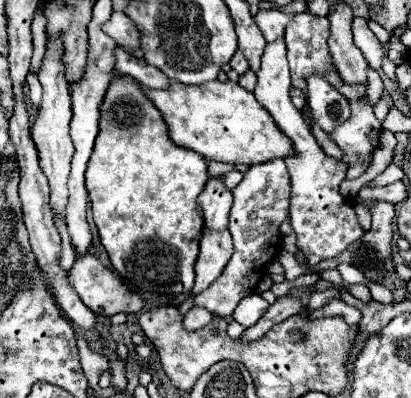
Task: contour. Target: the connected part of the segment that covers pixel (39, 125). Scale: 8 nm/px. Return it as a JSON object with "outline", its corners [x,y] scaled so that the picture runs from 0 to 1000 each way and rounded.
{"outline":[[[122,101],[97,181],[92,181],[92,201],[102,211],[107,241],[102,241],[102,261],[92,276],[92,296],[83,307],[78,322],[78,352],[88,362],[92,377],[92,397],[97,397],[97,422],[112,437],[117,457],[122,457],[122,523],[136,533],[136,553],[161,558],[161,523],[165,523],[165,472],[161,472],[161,452],[170,437],[170,402],[180,387],[180,367],[165,337],[165,312],[175,296],[175,276],[170,276],[170,216],[156,196],[156,166],[146,156],[151,141],[151,106],[146,101]]]}

